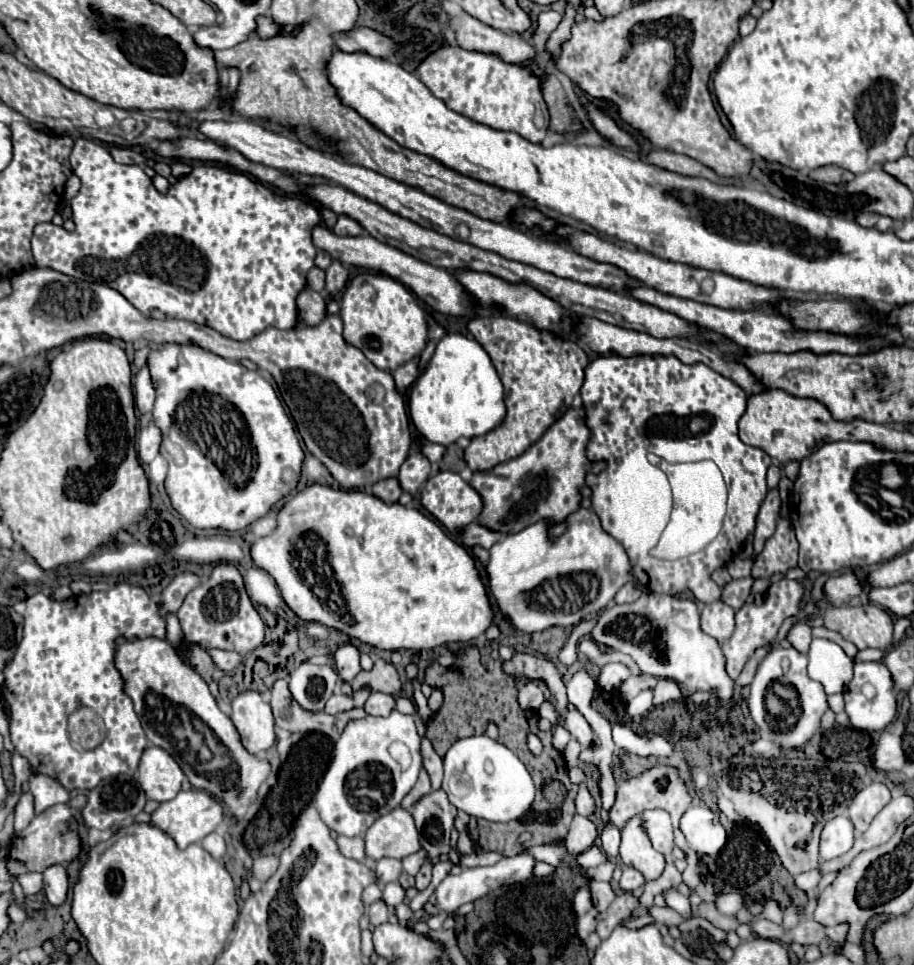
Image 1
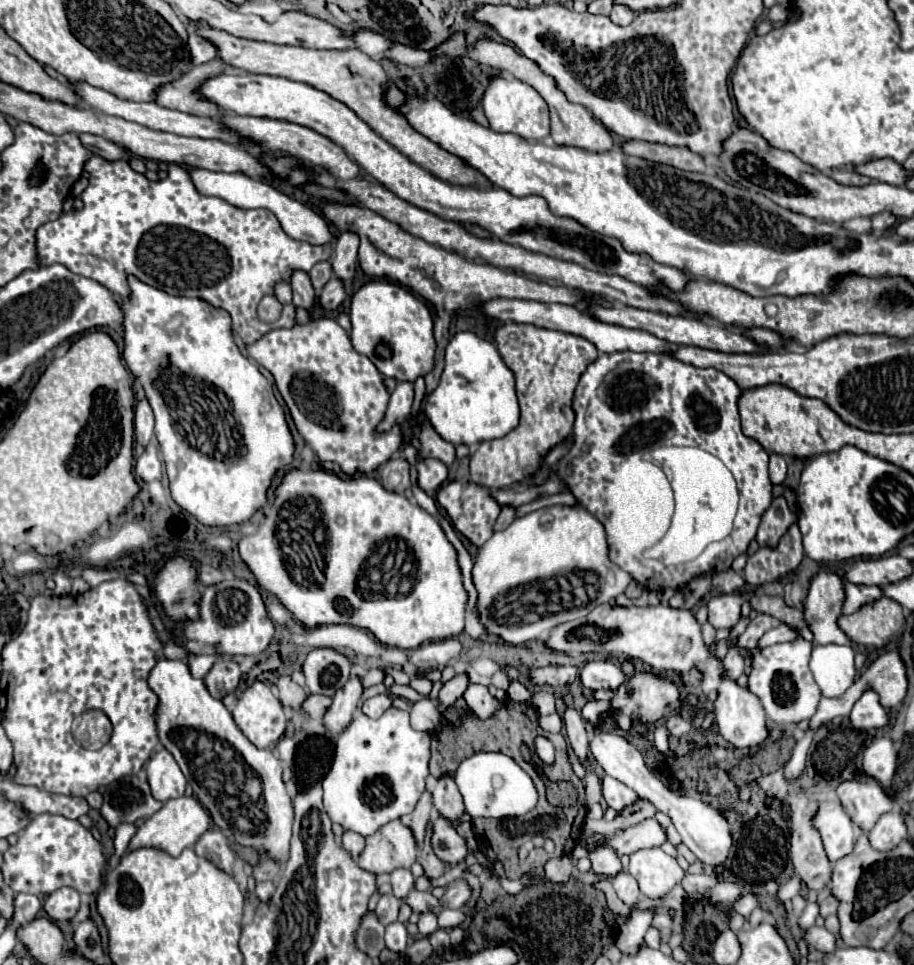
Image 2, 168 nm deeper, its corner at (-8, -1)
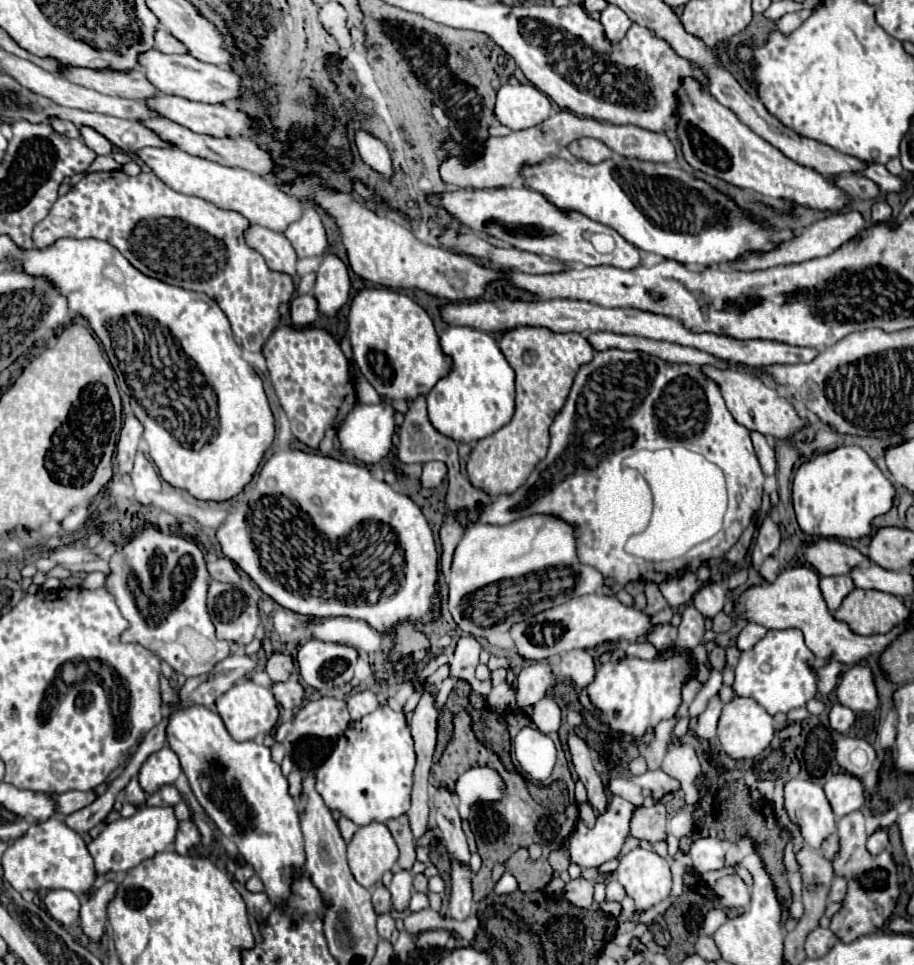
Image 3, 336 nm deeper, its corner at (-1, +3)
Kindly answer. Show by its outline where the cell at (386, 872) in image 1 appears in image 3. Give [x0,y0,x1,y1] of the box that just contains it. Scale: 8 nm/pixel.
[388,870,412,912]

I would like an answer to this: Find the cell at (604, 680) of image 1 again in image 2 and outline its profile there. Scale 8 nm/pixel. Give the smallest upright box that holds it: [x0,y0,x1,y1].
[581,662,627,690]

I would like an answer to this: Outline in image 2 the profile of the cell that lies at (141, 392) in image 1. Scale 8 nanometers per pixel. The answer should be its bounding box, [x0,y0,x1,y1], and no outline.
[135,398,153,446]

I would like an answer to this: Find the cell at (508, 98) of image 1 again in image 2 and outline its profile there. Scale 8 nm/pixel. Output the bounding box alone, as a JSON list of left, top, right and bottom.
[481,74,549,142]

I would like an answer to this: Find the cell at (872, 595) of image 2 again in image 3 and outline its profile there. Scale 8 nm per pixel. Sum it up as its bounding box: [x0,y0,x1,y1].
[820,576,854,612]

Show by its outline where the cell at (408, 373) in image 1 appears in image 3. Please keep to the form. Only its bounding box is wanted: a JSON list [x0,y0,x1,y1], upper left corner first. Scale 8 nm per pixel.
[338,402,394,464]

